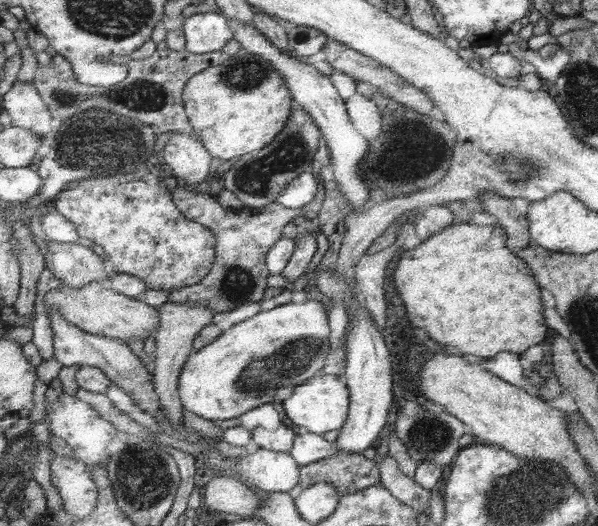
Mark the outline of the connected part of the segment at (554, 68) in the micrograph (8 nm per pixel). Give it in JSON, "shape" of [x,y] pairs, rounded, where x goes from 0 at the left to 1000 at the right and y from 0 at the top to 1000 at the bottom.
{"shape":[[[863,80],[849,84],[849,99],[856,99],[860,108],[866,110],[873,120],[885,120],[906,150],[920,158],[925,158],[930,150],[936,150],[943,139],[943,131],[957,116],[957,103],[946,99],[946,93],[940,89],[920,112],[910,112],[903,105],[901,95],[873,93],[868,82]]]}

